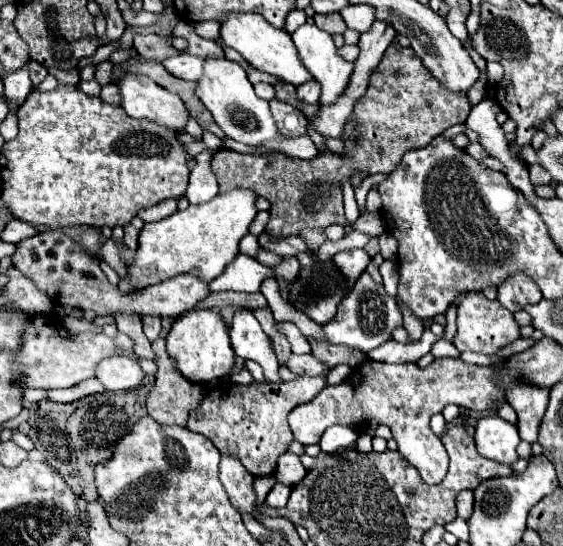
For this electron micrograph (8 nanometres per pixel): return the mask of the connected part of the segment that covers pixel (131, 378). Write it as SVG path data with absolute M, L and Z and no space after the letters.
M111 356L97 366L97 378L107 386L107 390L119 392L139 388L143 384L145 372L135 358Z

